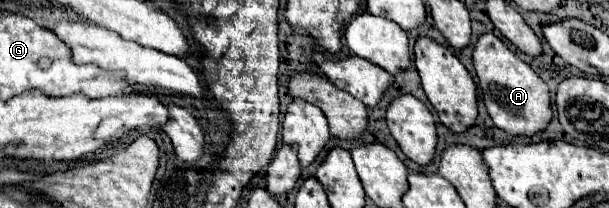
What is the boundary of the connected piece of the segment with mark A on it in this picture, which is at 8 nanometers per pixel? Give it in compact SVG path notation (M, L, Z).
M482 34L474 46L472 64L478 74L484 104L494 124L510 134L536 134L546 128L552 118L550 92L546 82L532 70L530 64L522 62L498 36Z

